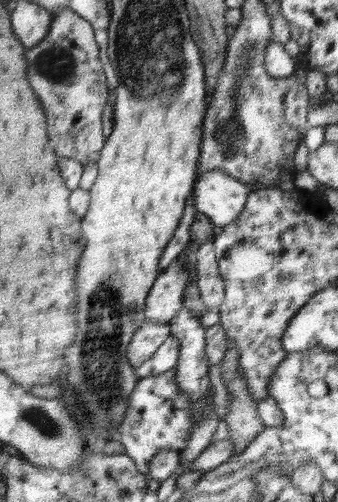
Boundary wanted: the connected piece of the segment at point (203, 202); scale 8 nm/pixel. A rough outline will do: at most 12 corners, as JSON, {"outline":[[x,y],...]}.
{"outline":[[218,169],[192,189],[198,213],[219,228],[236,220],[252,191]]}

